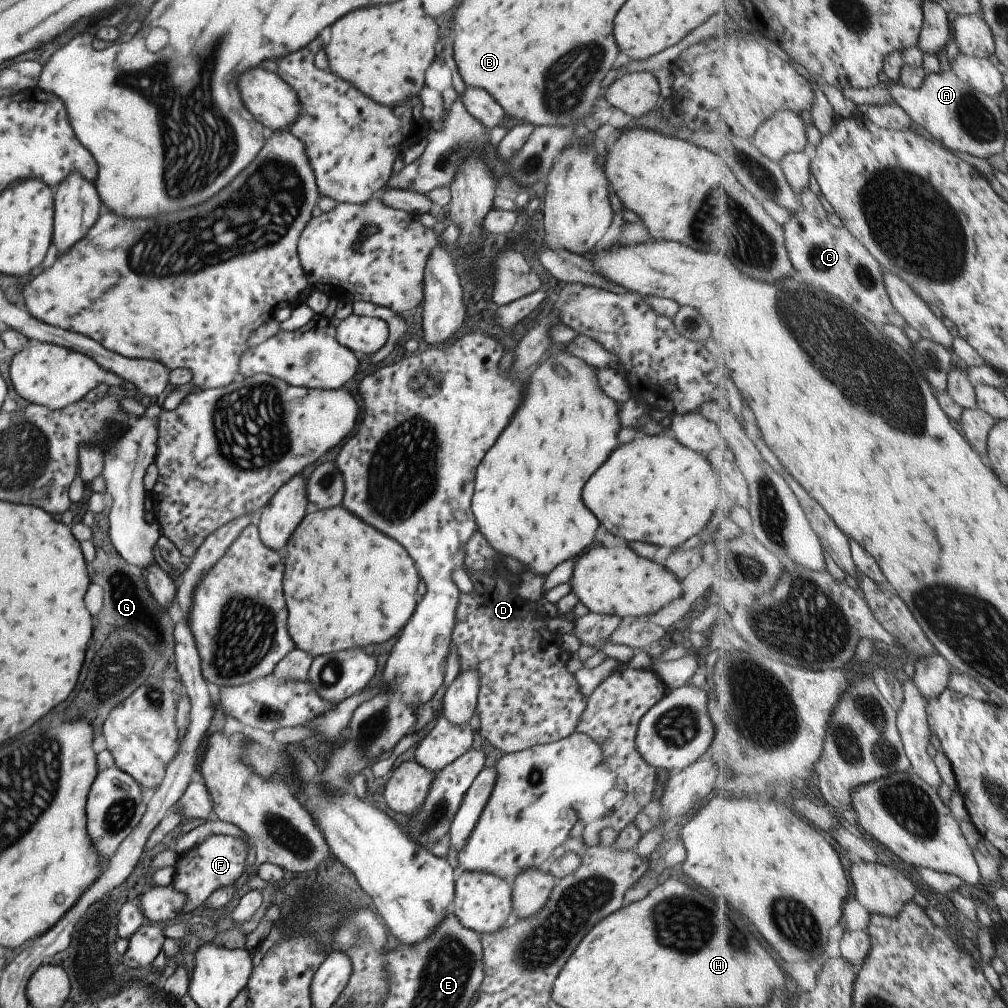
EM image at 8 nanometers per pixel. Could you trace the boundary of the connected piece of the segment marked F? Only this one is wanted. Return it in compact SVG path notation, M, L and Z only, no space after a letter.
M224 833L208 836L204 842L194 846L192 850L177 855L175 862L174 882L172 886L178 892L186 894L186 904L182 908L182 914L191 916L197 909L200 909L212 892L232 886L242 876L244 868L244 845L250 845L248 836L244 838L234 838Z

